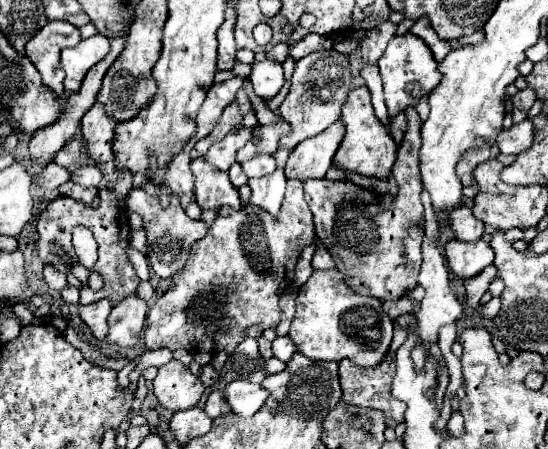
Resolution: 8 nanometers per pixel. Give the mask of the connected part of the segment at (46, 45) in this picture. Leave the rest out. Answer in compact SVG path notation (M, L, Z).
M48 22L40 32L36 32L26 44L26 54L32 64L42 74L44 84L56 92L64 94L64 72L60 68L60 52L66 46L76 46L80 42L80 30L68 22Z

